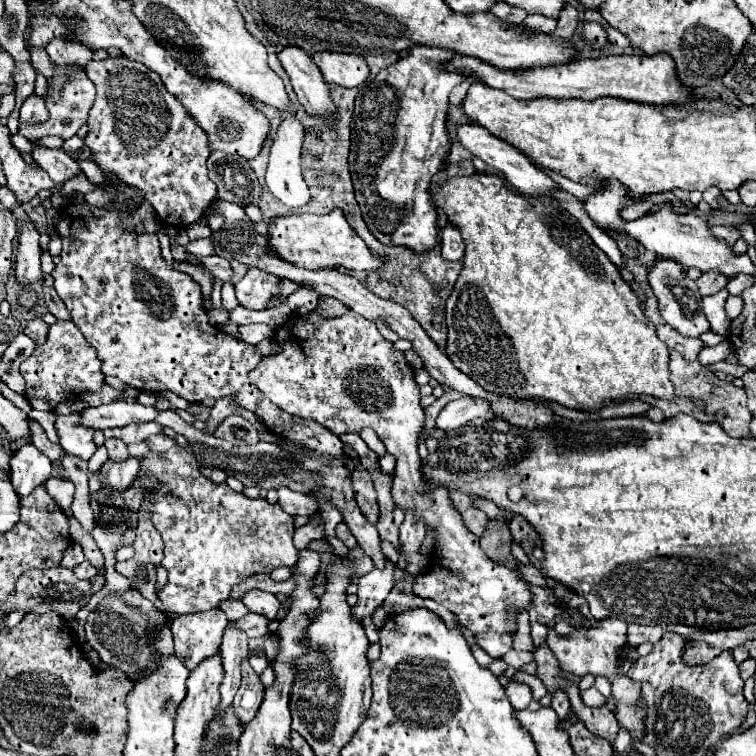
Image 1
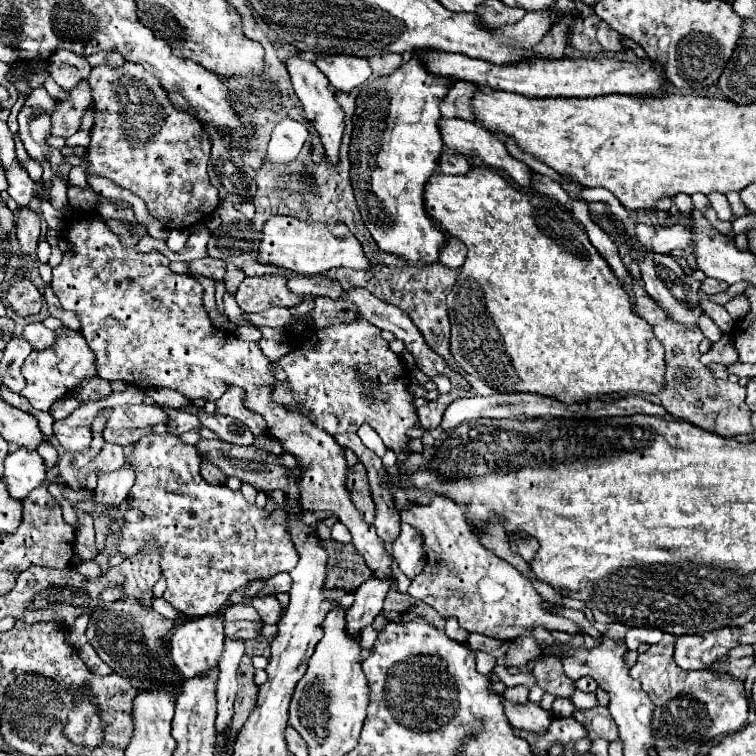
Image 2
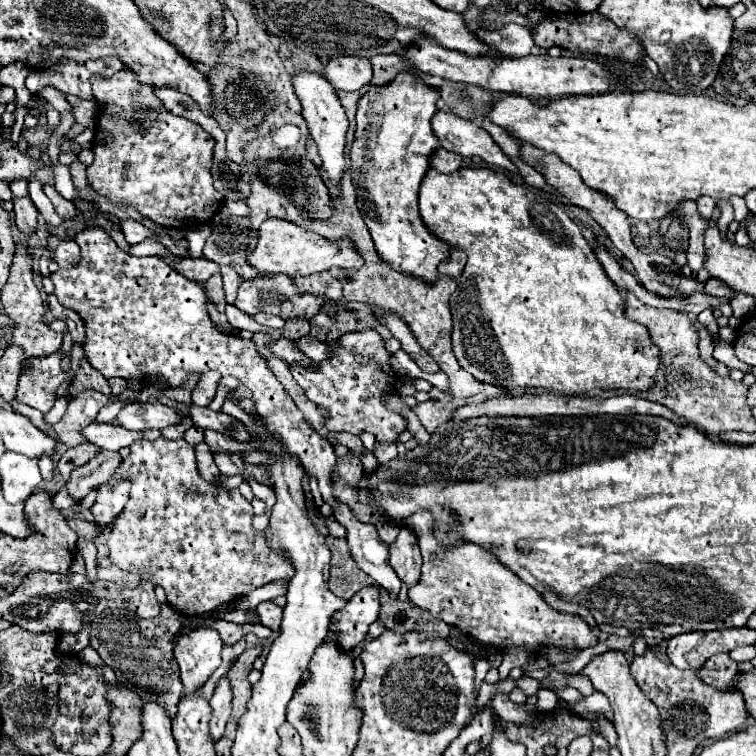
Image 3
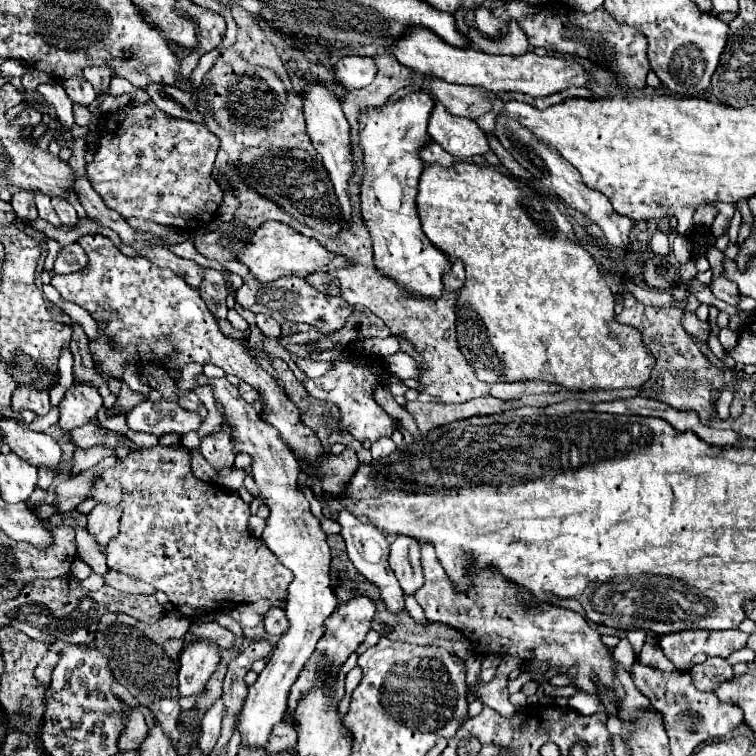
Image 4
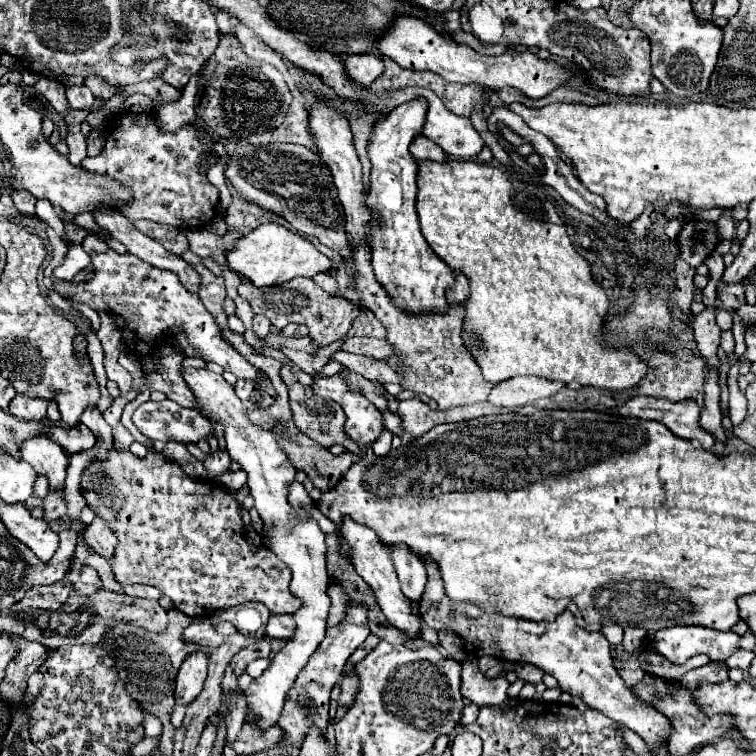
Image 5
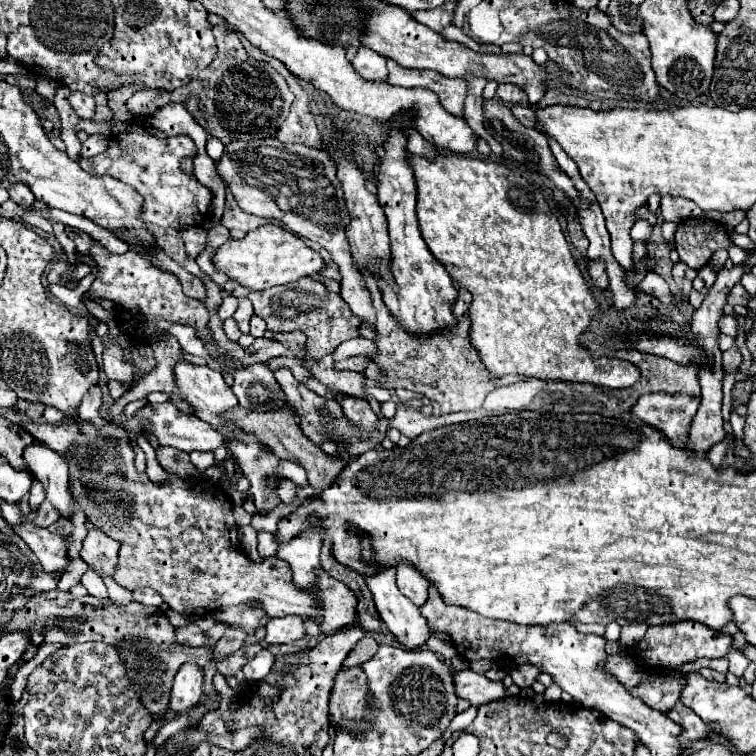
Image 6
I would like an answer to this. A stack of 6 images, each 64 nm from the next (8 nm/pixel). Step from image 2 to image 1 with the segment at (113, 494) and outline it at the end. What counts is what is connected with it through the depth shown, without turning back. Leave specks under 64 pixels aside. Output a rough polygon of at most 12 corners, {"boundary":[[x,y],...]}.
{"boundary":[[138,458],[106,462],[102,486],[124,492],[134,484]]}

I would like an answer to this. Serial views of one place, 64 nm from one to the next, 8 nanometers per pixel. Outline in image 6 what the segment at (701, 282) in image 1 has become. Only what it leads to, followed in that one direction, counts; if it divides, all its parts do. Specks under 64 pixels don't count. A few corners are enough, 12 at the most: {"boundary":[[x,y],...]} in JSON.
{"boundary":[[742,284],[728,294],[730,306],[746,306],[750,296]]}

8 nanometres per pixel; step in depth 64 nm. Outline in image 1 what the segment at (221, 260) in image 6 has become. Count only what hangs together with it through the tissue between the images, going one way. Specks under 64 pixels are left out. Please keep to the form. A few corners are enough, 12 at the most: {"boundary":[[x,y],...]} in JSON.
{"boundary":[[340,208],[268,224],[268,248],[306,270],[372,272],[370,252]]}

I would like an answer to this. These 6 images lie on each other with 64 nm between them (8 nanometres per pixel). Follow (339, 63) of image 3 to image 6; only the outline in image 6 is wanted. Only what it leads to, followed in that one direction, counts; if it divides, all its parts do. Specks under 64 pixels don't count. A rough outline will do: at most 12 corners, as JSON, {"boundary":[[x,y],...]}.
{"boundary":[[360,46],[352,64],[366,80],[386,80],[386,58]]}

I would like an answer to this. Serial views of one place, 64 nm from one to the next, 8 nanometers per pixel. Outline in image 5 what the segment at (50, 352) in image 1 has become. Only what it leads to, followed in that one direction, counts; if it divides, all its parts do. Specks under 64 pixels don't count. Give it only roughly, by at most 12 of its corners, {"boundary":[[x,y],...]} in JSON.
{"boundary":[[16,394],[10,414],[20,420],[42,420],[48,400]]}

